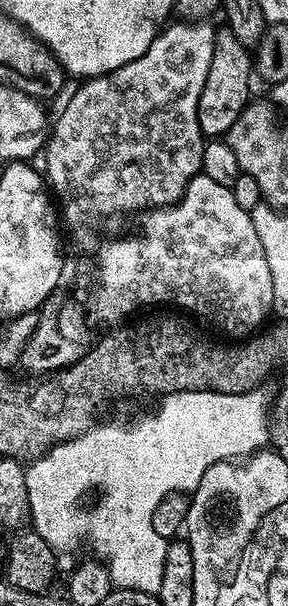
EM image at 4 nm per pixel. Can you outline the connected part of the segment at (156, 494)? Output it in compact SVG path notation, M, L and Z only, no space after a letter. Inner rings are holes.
M262 387L250 388L248 392L171 392L158 401L159 409L151 412L148 416L140 418L136 424L102 424L96 423L87 432L65 441L63 444L53 445L43 456L39 456L26 465L27 477L25 486L29 489L29 510L31 511L30 527L40 536L45 538L45 542L56 553L75 552L82 544L91 544L91 548L96 552L98 559L106 563L107 572L111 576L112 585L116 589L128 588L129 590L158 590L161 586L161 570L165 570L165 550L169 540L157 534L153 530L153 512L163 499L175 493L190 494L195 491L195 487L201 482L201 474L209 470L222 460L232 462L242 461L248 456L255 455L256 452L266 449L269 444L269 413L272 411L272 397L263 393ZM90 492L99 492L99 497L95 500L95 505L90 508L83 504L83 499Z

